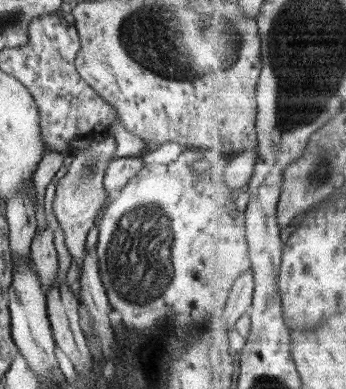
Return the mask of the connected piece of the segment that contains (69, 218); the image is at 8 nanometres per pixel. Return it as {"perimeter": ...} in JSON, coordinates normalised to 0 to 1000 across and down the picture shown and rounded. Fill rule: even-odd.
{"perimeter":[[[315,342],[315,350],[298,365],[295,373],[263,370],[251,383],[228,386],[225,398],[217,398],[205,409],[205,422],[194,427],[194,442],[171,460],[162,476],[159,509],[153,512],[153,553],[159,553],[176,589],[182,589],[182,604],[188,604],[188,630],[205,661],[217,676],[228,684],[228,707],[234,710],[234,686],[240,686],[240,661],[246,661],[246,614],[251,599],[269,578],[275,578],[275,563],[286,553],[286,542],[298,537],[298,527],[312,517],[318,499],[309,496],[298,458],[303,458],[303,432],[318,424],[318,416],[332,409],[329,396],[338,386],[338,368],[332,350]]]}

